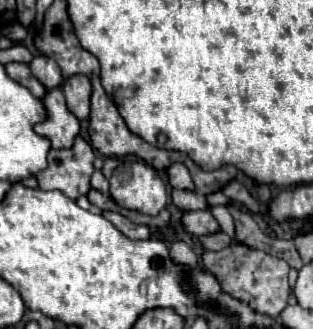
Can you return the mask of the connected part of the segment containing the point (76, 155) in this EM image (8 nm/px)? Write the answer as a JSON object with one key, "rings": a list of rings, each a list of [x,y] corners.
{"rings":[[[75,139],[69,149],[51,149],[47,169],[35,175],[39,189],[57,189],[69,199],[87,195],[91,189],[89,179],[95,171],[93,159],[95,153],[85,139]]]}

